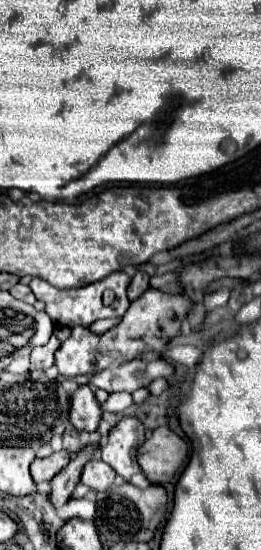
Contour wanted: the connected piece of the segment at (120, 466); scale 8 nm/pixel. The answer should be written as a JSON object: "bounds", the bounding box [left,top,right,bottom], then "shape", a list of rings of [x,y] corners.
{"bounds":[101,417,145,481],"shape":[[[123,417],[109,433],[105,447],[101,447],[101,459],[115,469],[119,477],[129,481],[139,473],[139,465],[133,459],[137,447],[145,441],[145,427],[137,417]]]}

